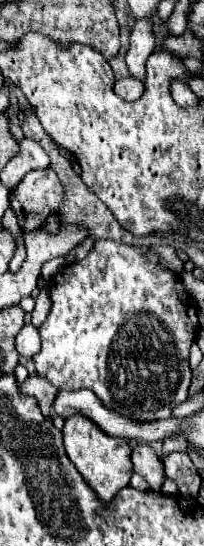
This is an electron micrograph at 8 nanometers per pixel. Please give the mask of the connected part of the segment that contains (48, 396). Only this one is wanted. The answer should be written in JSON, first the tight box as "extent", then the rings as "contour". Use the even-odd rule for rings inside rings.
{"extent":[20,374,58,416],"contour":[[[30,374],[26,378],[26,382],[20,384],[20,392],[28,394],[28,396],[34,396],[38,400],[38,406],[40,406],[44,416],[48,416],[50,406],[54,402],[56,394],[58,394],[58,390],[54,386],[50,386],[50,382],[46,382],[46,378],[42,378],[38,374]]]}

